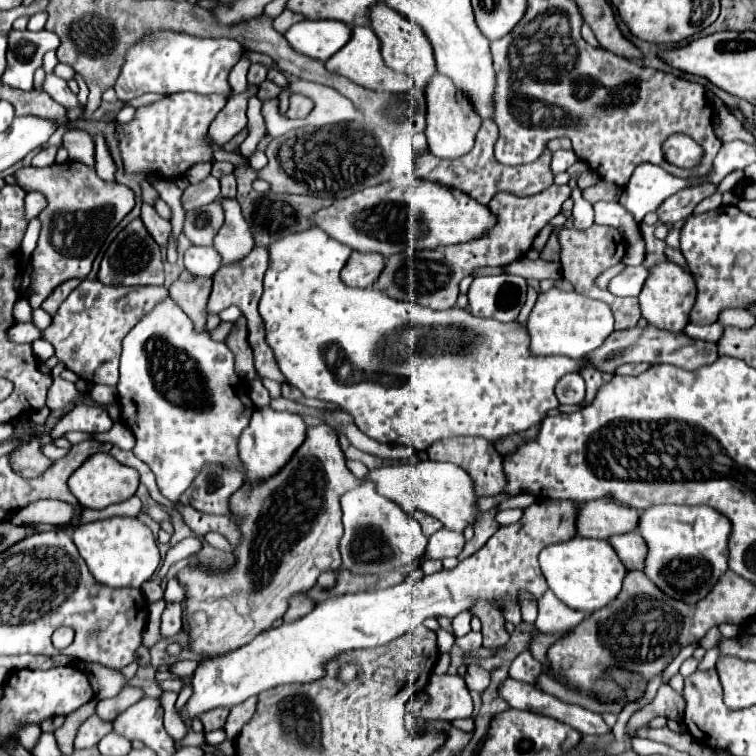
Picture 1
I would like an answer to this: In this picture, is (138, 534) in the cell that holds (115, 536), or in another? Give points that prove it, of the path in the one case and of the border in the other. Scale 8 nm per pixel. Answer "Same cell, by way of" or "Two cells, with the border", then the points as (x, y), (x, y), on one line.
Same cell, by way of (125, 535)

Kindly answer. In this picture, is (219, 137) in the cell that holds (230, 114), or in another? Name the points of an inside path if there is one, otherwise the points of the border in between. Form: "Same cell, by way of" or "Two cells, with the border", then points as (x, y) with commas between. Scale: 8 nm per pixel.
Same cell, by way of (227, 126)

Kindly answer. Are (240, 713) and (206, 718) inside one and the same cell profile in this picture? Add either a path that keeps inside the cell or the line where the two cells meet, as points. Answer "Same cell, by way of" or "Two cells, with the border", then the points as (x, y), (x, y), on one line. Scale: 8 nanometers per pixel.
Two cells, with the border (223, 728), (225, 726), (228, 714), (230, 713), (230, 708)

